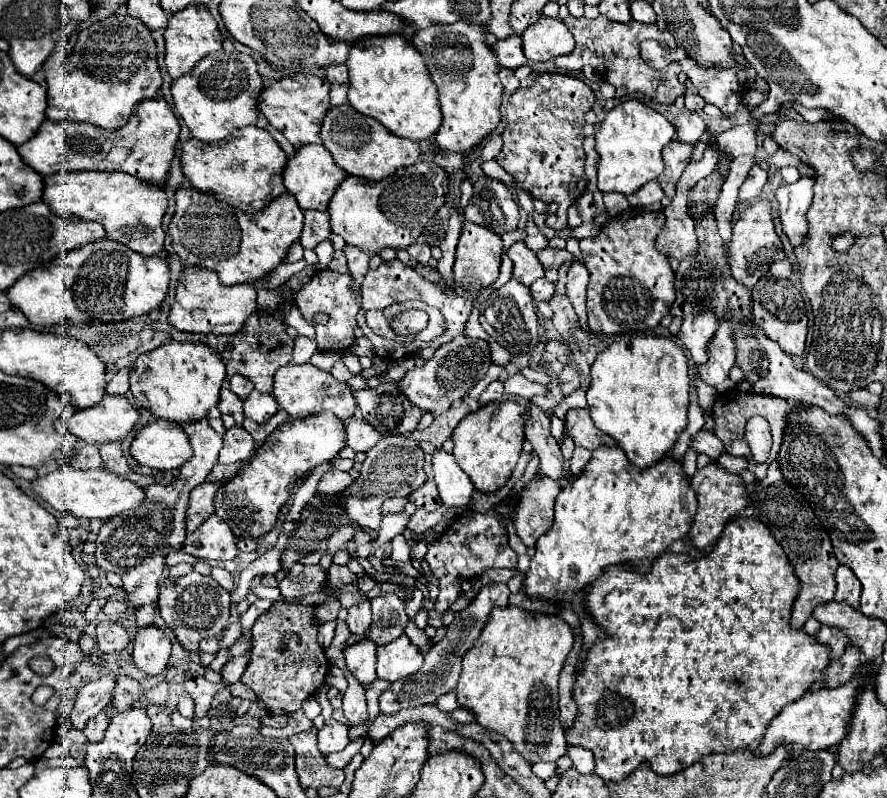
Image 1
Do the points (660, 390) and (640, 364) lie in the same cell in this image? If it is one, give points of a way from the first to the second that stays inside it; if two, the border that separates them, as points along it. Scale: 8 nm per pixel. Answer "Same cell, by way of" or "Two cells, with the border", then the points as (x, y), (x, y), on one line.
Same cell, by way of (641, 381)

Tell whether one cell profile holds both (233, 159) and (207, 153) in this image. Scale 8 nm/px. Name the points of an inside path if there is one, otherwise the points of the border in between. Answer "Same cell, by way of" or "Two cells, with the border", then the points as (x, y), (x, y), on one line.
Same cell, by way of (220, 161)

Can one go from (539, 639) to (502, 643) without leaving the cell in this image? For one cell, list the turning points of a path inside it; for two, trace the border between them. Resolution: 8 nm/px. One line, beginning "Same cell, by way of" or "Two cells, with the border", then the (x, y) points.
Same cell, by way of (520, 633)

